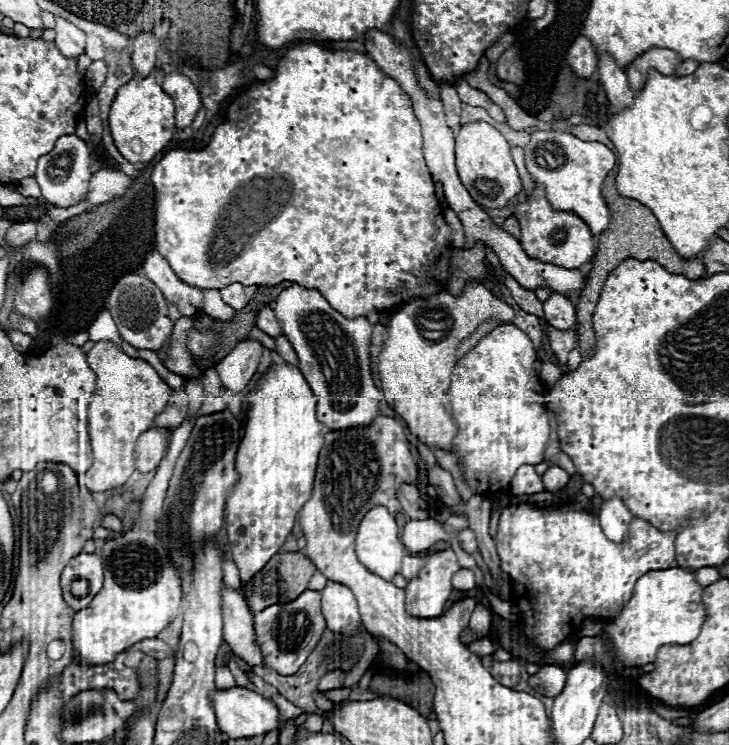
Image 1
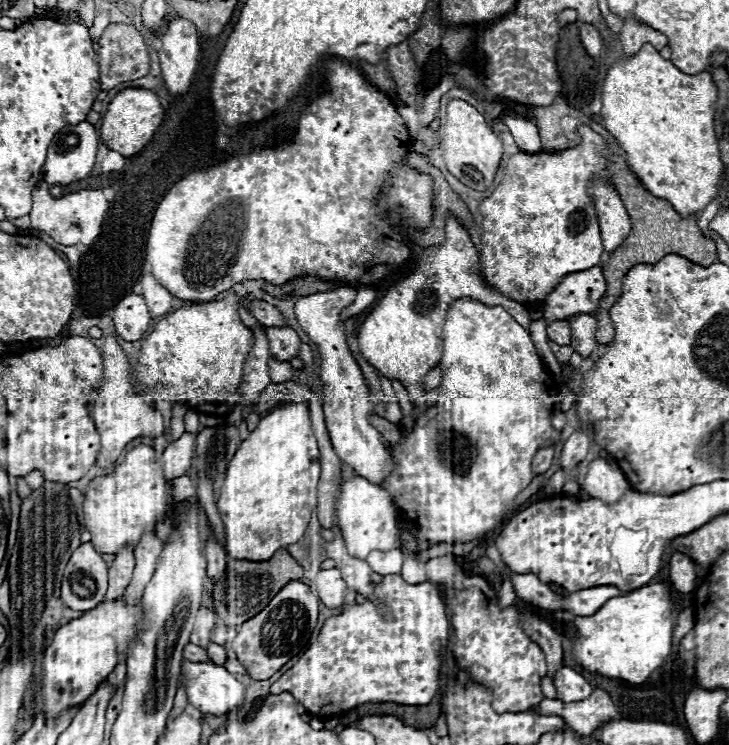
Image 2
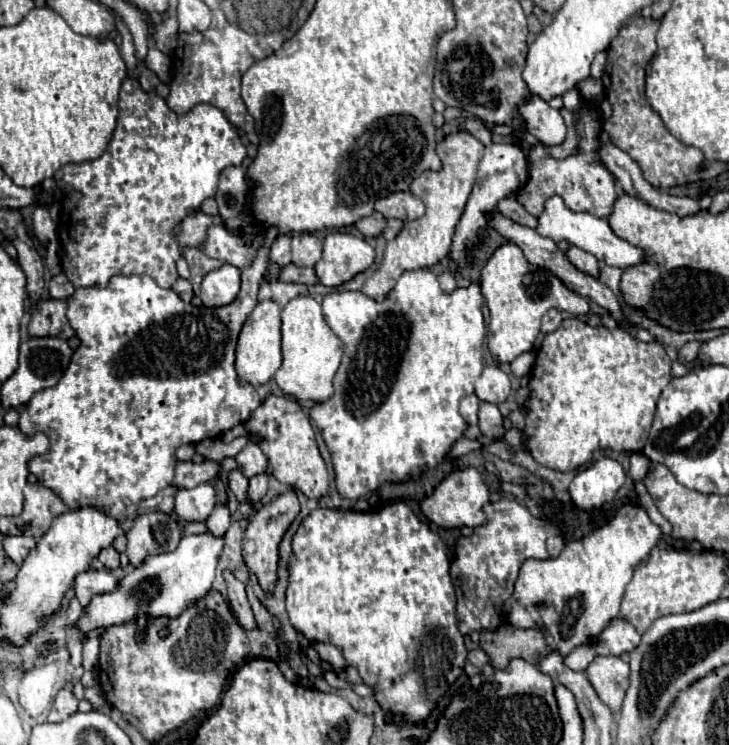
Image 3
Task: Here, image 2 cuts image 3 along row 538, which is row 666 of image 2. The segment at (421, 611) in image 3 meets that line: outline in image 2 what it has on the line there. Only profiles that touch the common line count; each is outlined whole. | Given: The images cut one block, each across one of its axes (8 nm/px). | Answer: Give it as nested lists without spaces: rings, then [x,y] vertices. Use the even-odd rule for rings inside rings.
[[[388,574],[382,582],[374,584],[374,600],[350,602],[342,606],[340,614],[330,616],[314,644],[300,656],[300,660],[284,672],[270,688],[270,694],[292,692],[296,702],[302,704],[316,718],[334,718],[348,710],[354,710],[366,702],[396,702],[406,706],[424,706],[438,692],[442,656],[446,652],[449,637],[449,621],[446,604],[440,590],[430,584],[408,584],[400,574]],[[380,604],[388,606],[388,616],[380,616]]]

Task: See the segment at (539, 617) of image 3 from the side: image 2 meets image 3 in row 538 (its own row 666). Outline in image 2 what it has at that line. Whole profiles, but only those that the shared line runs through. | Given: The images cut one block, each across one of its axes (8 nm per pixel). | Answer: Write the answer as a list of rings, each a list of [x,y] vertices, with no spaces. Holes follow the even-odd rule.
[[[666,584],[642,586],[626,596],[610,598],[592,616],[576,616],[576,636],[572,640],[570,656],[578,666],[592,674],[642,684],[670,654],[676,618],[676,604],[668,594]]]

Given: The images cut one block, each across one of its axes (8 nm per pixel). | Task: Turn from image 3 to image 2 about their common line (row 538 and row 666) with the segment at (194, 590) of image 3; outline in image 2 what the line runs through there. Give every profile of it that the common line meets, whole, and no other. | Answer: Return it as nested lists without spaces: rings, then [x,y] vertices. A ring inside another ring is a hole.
[[[182,662],[180,670],[180,682],[186,686],[188,702],[196,706],[200,712],[210,712],[210,714],[226,714],[236,710],[238,706],[244,704],[244,686],[224,668],[216,666],[212,662]]]

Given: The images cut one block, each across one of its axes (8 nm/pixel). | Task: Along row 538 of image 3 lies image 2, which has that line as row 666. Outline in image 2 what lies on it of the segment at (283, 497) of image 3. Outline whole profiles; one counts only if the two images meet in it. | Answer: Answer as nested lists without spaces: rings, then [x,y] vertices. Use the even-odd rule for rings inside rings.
[[[288,582],[270,604],[256,616],[244,622],[238,636],[232,642],[232,648],[238,656],[238,662],[248,670],[254,680],[266,680],[278,672],[290,658],[304,652],[310,644],[310,634],[316,626],[320,598],[304,582]]]

